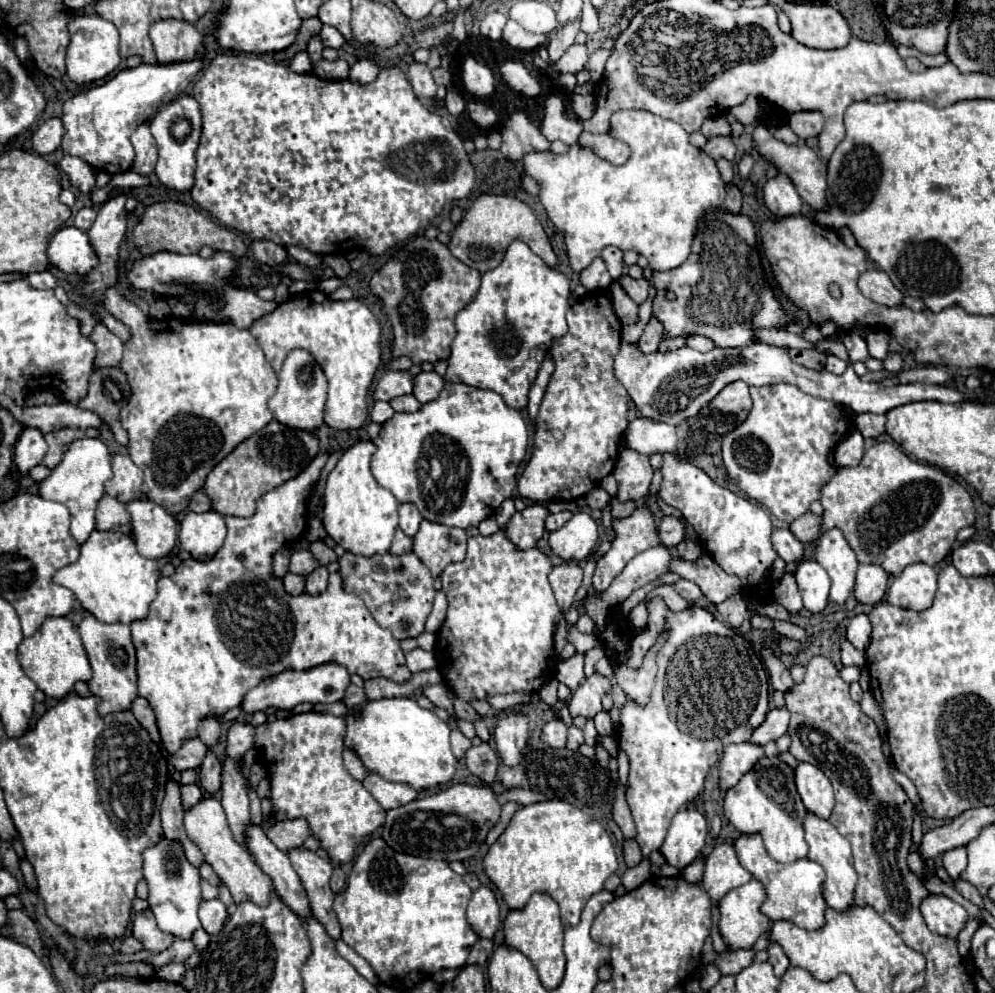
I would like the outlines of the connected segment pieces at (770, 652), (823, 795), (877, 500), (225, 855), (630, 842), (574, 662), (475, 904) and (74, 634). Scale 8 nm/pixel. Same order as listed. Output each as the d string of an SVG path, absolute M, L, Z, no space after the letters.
M765 645L765 647L763 647L763 659L765 659L767 667L769 667L773 689L783 691L783 693L789 691L795 683L793 683L793 679L791 679L791 675L789 675L789 669L783 665L781 657L777 655L777 651L775 651L773 647Z
M799 763L795 769L795 787L811 813L817 813L825 819L831 815L835 805L833 787L821 769L809 763Z
M887 441L869 447L857 467L839 467L825 489L821 489L821 505L825 509L823 523L817 539L805 547L805 559L811 559L815 555L821 535L837 527L843 531L859 563L877 563L891 575L899 575L907 565L913 563L937 565L951 553L957 533L963 527L975 525L973 499L957 479L935 465L909 459L899 447L895 447L895 443Z
M205 797L197 805L193 805L193 809L187 809L185 829L187 829L187 837L201 849L205 861L213 867L213 871L219 875L223 885L227 885L235 903L253 901L261 907L269 903L269 895L273 893L271 879L259 869L259 865L251 859L247 849L233 841L225 819L225 811L215 797Z
M625 839L623 843L623 855L625 855L625 863L628 868L635 867L643 861L643 853L641 847L635 839Z
M577 651L571 659L561 661L561 663L557 665L557 679L559 679L561 683L565 683L571 691L575 691L575 689L581 685L581 681L585 679L583 665L585 665L585 655Z
M479 887L473 893L467 905L467 921L479 937L493 939L501 919L499 919L499 905L495 893L489 887Z
M47 617L35 635L25 637L19 645L19 663L29 679L47 695L63 699L77 681L91 681L91 665L83 649L79 631L69 617Z

